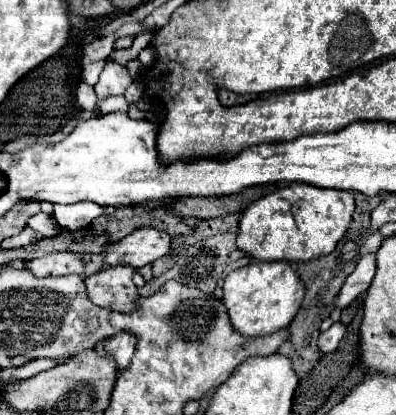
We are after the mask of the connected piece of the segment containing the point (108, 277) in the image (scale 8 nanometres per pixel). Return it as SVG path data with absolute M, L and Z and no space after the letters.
M107 267L85 279L89 299L99 305L119 313L133 313L135 301L139 299L139 289L133 283L131 267Z

